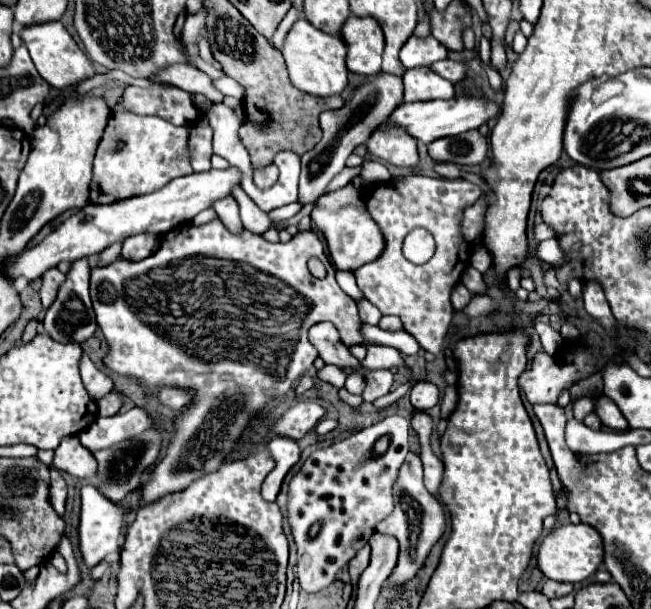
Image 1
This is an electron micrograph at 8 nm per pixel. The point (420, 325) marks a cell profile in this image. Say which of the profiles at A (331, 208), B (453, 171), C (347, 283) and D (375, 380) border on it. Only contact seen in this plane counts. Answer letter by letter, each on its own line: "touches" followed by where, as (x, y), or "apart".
A: touches (380, 232)
B: touches (450, 179)
C: touches (356, 284)
D: apart

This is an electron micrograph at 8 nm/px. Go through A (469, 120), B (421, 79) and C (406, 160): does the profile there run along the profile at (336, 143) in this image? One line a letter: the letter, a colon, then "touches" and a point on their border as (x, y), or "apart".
A: touches (391, 112)
B: touches (403, 89)
C: touches (372, 133)

